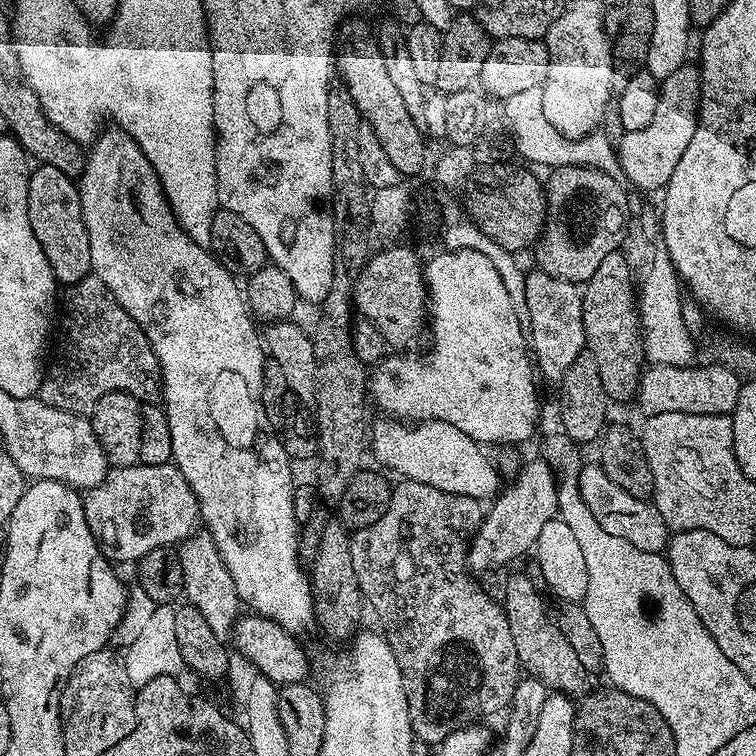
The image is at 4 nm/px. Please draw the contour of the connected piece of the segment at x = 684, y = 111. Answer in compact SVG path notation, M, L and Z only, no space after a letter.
M685 66L674 70L659 85L658 110L650 126L642 130L625 132L618 141L618 153L623 179L629 185L641 188L644 192L656 192L667 188L670 174L674 174L682 153L690 138L694 138L696 112L700 109L700 74L695 67Z

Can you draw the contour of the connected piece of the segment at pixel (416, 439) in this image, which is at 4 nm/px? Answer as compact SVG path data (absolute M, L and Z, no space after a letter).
M395 418L381 419L381 424L371 429L370 432L370 452L376 455L376 460L380 464L385 464L388 468L393 468L397 472L397 477L406 480L417 480L426 486L434 486L434 490L446 490L446 494L458 494L471 500L488 502L501 491L502 477L494 467L493 461L488 460L488 456L483 447L477 444L458 426L450 426L441 420L426 420L416 422L409 426Z

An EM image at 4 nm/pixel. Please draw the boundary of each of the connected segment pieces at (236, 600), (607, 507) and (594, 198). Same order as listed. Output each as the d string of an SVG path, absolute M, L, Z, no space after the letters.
M207 530L197 531L180 541L178 551L182 562L183 599L206 617L210 630L214 630L220 640L227 641L242 615L242 605L234 578L230 578L230 570L226 570L226 562L222 562L218 546L214 546L214 538Z
M592 462L585 468L581 467L579 474L580 496L586 502L586 506L590 506L590 514L598 518L606 534L614 534L614 538L626 538L626 542L638 546L638 550L663 553L667 549L670 530L662 514L658 514L655 503L634 498L634 494L626 494L622 486L610 482L599 463Z
M562 165L553 167L546 176L544 200L548 203L548 214L544 222L544 230L534 245L539 271L550 274L554 278L562 278L577 286L588 283L590 274L598 270L602 258L606 254L617 251L623 245L626 235L624 223L628 220L628 196L624 193L625 185L604 172L582 165Z

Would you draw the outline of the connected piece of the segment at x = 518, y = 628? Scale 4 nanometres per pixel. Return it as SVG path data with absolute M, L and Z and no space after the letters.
M512 576L504 584L502 607L506 614L506 622L510 622L510 635L514 638L514 650L518 650L518 662L521 669L531 679L540 680L553 693L573 698L579 697L589 687L587 684L588 680L590 680L590 673L582 666L582 662L578 662L578 654L574 654L574 649L571 648L570 642L566 642L566 634L562 634L562 630L558 630L553 613L550 608L548 612L543 598L540 597L541 589L538 587L537 581L533 580L528 576Z

